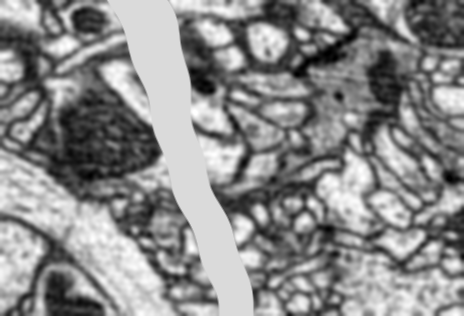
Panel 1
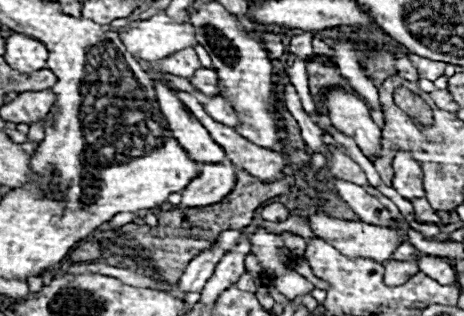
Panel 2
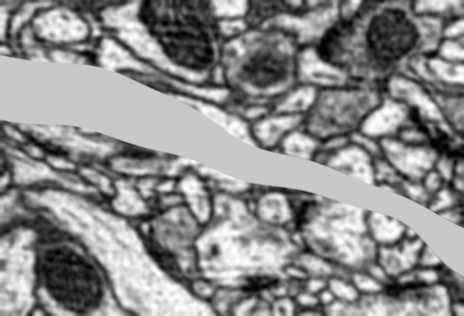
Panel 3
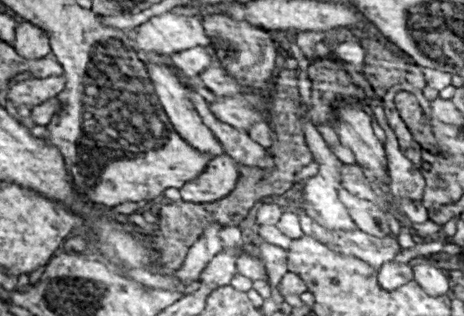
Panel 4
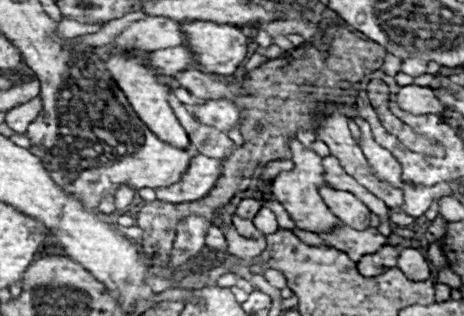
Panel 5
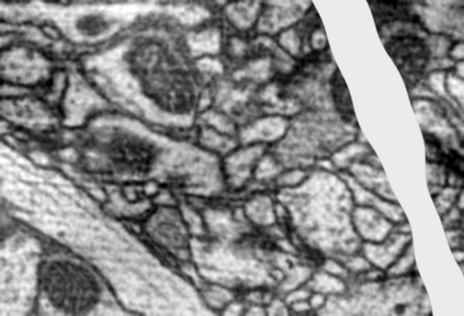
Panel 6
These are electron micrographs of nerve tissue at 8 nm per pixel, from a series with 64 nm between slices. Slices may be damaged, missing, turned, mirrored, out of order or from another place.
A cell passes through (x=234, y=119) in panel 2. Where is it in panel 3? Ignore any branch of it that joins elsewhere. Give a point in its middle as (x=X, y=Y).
(x=299, y=101)

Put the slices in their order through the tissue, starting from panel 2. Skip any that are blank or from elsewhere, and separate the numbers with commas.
2, 4, 5, 1, 6, 3

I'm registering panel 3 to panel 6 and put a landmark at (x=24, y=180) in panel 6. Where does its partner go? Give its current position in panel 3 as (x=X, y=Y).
(x=34, y=177)

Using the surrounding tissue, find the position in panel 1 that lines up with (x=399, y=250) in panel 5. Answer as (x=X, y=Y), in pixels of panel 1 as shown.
(x=437, y=249)

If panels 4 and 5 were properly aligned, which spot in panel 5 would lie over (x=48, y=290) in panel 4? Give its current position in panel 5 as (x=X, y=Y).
(x=29, y=297)

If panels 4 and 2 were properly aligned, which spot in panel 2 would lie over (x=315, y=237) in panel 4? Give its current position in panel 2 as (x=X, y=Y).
(x=321, y=233)

